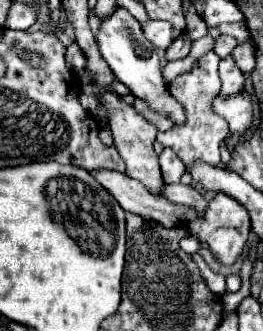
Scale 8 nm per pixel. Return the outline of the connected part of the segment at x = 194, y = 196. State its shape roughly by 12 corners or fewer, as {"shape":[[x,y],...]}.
{"shape":[[166,185],[164,197],[198,215],[208,201],[192,185]]}

